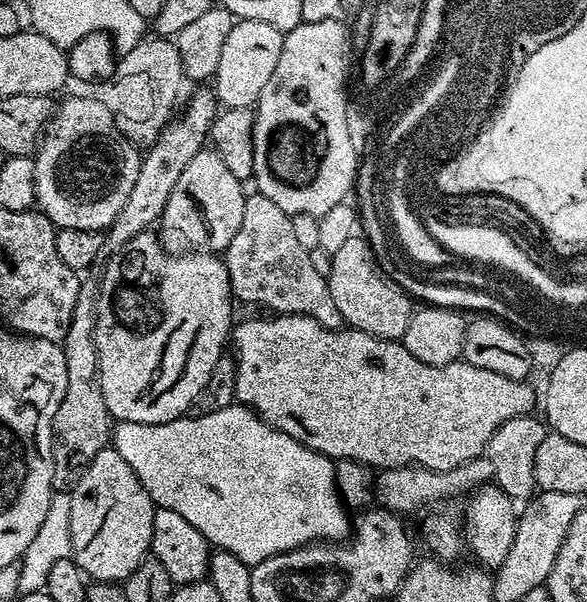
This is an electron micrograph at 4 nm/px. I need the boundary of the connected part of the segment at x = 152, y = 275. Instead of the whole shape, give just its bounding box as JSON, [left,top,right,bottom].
[95,235,233,426]

